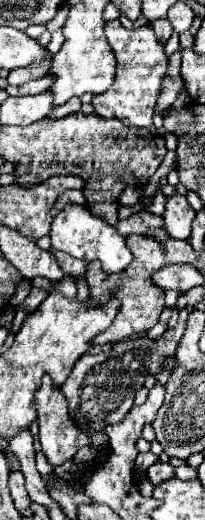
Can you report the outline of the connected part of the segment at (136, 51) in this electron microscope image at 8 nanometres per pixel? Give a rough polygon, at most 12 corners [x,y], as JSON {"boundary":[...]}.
{"boundary":[[105,23],[113,85],[95,113],[153,127],[167,55],[149,25]]}

